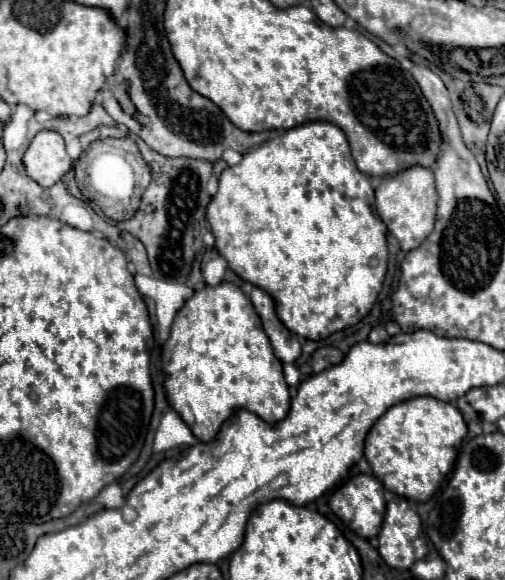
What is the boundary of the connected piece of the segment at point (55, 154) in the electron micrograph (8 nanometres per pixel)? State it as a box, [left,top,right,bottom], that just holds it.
[23,131,71,187]

